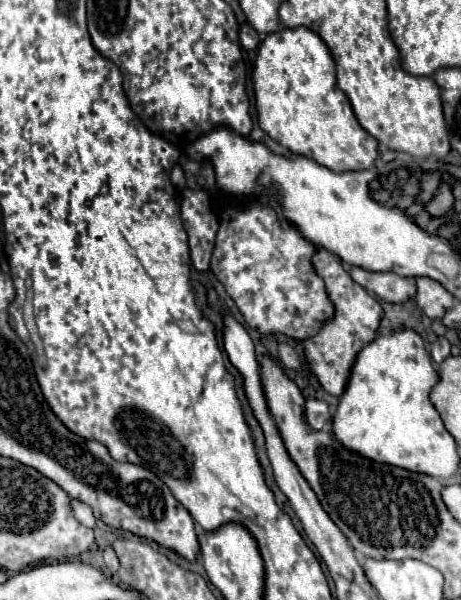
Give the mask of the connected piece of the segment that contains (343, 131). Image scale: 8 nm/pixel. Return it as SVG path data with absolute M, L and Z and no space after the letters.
M306 27L270 33L254 63L258 123L274 141L332 171L364 171L378 157L378 141L360 127L346 95L336 85L336 65L324 41Z

